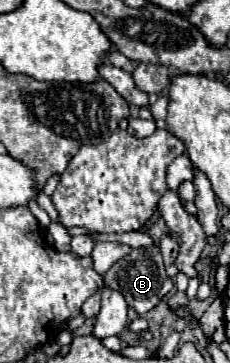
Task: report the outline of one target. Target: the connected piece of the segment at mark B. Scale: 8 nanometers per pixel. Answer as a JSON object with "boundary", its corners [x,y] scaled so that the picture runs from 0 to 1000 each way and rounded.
{"boundary":[[[652,672],[635,683],[591,683],[565,700],[548,700],[548,711],[522,711],[513,722],[496,722],[496,733],[452,755],[452,788],[417,799],[417,810],[400,810],[365,843],[357,843],[357,865],[374,876],[409,876],[435,860],[435,821],[443,821],[443,799],[478,788],[478,799],[513,799],[565,848],[583,848],[600,865],[635,865],[643,854],[661,854],[670,843],[696,837],[696,826],[713,815],[730,815],[757,793],[757,766],[739,766],[722,755],[722,733],[704,716],[704,694],[687,683],[687,672]]]}

